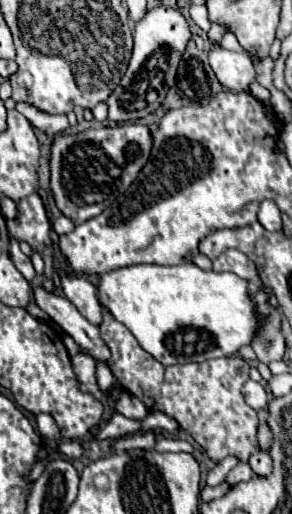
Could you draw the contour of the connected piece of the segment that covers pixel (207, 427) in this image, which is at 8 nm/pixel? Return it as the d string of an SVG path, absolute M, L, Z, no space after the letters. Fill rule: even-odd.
M102 307L102 323L100 323L100 337L108 345L112 357L108 367L116 377L118 385L140 397L146 409L152 413L164 413L176 419L192 437L194 441L208 453L208 457L218 463L228 455L234 455L242 463L248 463L250 455L258 451L256 447L256 427L258 417L256 411L250 409L240 393L242 385L248 381L250 365L234 355L234 357L220 357L202 363L184 363L184 365L170 365L164 367L156 361L150 353L146 353L134 335L120 325L108 309Z

